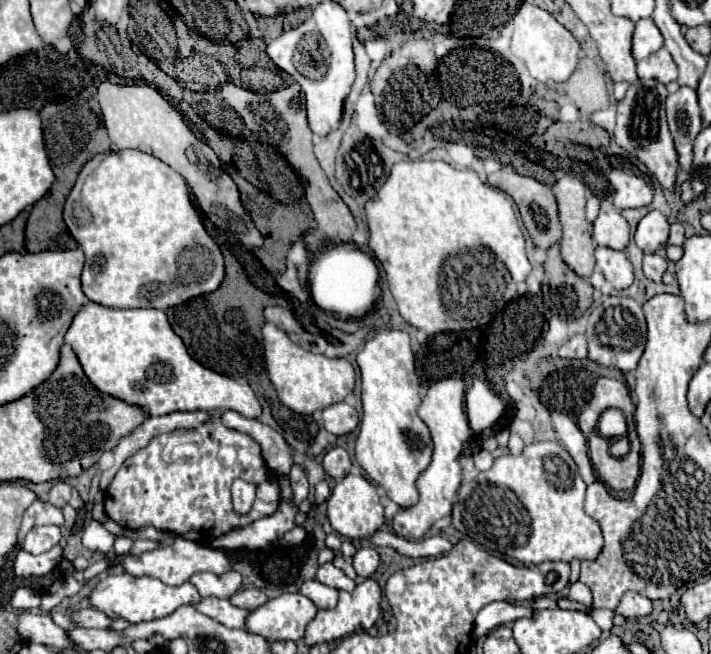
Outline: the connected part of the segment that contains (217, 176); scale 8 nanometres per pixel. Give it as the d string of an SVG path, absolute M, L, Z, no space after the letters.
M103 82L99 86L99 106L103 112L103 122L111 138L111 150L125 150L135 148L147 154L153 154L155 158L169 164L175 172L179 172L191 192L195 194L201 210L207 214L207 218L221 230L233 232L239 236L239 240L247 248L261 248L263 236L255 228L253 220L245 212L237 184L231 180L227 172L223 172L221 162L217 154L201 140L193 136L189 126L183 122L179 112L149 84L133 84L133 86L121 86Z

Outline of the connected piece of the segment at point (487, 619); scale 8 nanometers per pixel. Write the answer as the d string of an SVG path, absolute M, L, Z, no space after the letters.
M493 602L487 604L475 618L473 624L473 636L481 638L487 636L491 630L499 628L501 624L513 622L517 618L531 618L533 616L533 608L527 604L509 604L509 602Z

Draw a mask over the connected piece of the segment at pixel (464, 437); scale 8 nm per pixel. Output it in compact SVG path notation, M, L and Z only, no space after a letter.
M445 378L437 384L429 386L427 394L423 396L423 402L419 406L419 418L429 426L433 436L433 460L429 468L419 476L417 490L419 490L419 502L407 510L399 510L399 514L393 518L391 526L397 536L407 540L419 540L429 532L429 528L443 516L451 514L453 502L457 498L457 490L461 484L461 464L459 456L465 452L471 428L463 410L463 396L465 396L465 384L463 380Z

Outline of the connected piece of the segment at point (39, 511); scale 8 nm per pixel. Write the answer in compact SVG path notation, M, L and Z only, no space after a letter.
M35 500L25 516L23 516L23 524L21 524L21 530L19 530L19 542L17 546L23 544L27 532L33 528L33 526L43 526L43 524L55 524L55 526L63 526L63 512L47 502L39 502Z

